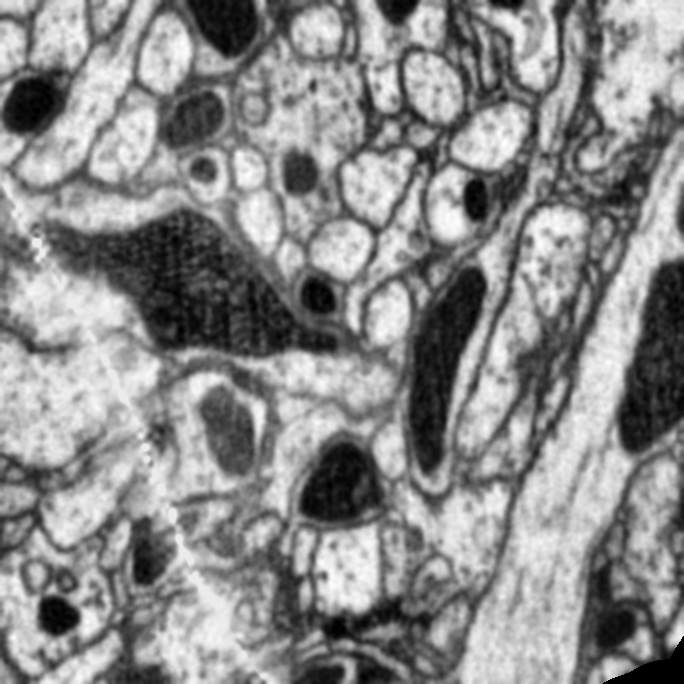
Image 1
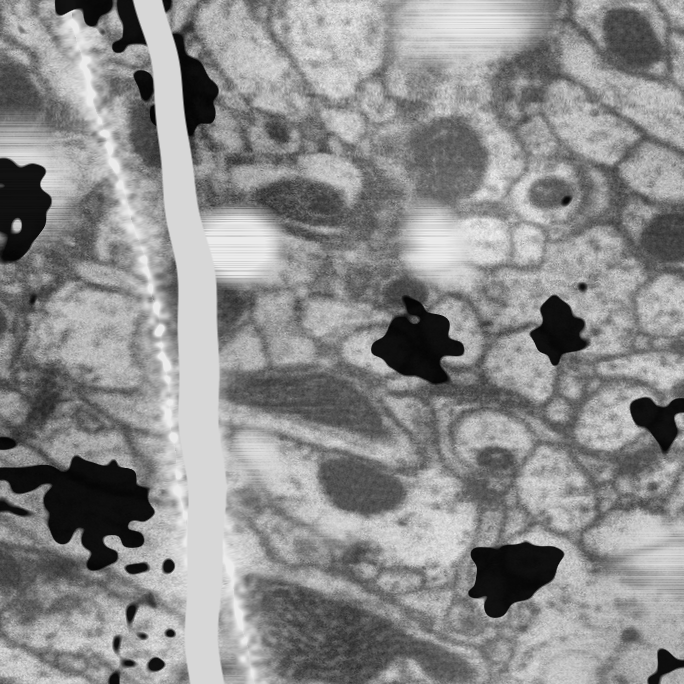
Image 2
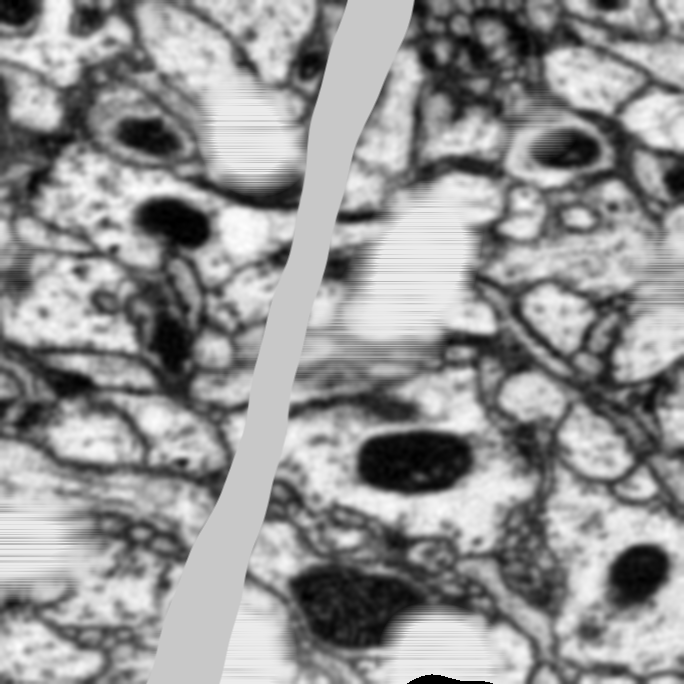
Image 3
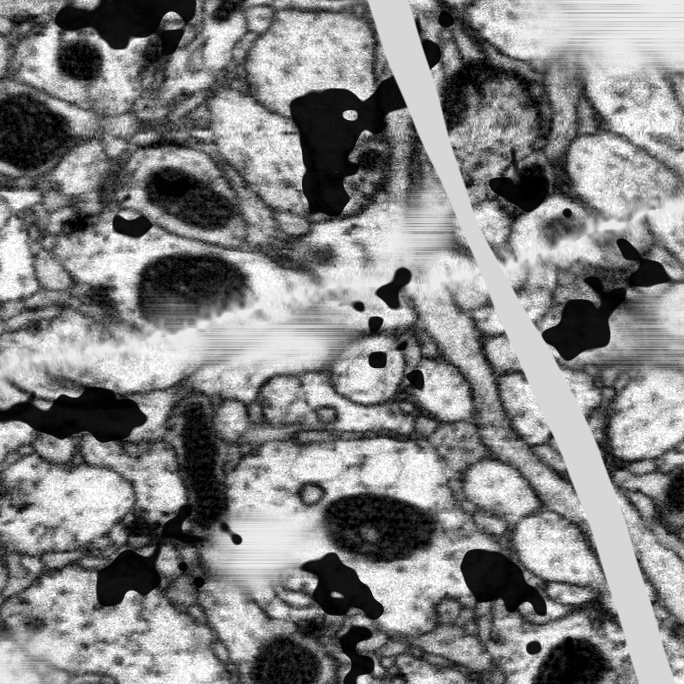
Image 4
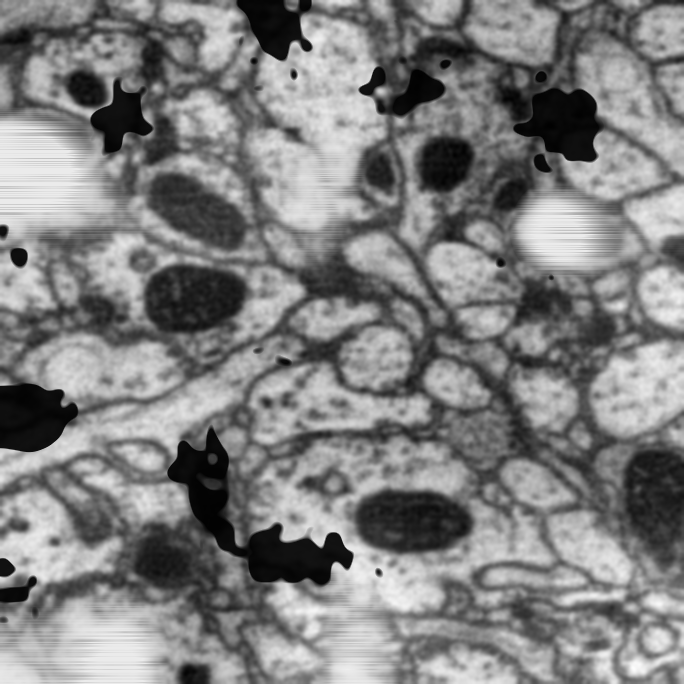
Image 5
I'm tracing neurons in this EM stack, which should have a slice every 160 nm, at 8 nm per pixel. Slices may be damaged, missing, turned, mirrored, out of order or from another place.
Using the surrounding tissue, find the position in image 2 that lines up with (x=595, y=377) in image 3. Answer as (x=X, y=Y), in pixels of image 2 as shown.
(x=573, y=432)

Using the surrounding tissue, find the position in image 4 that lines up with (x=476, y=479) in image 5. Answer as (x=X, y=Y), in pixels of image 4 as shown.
(x=460, y=492)

